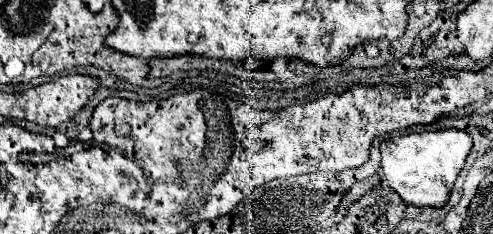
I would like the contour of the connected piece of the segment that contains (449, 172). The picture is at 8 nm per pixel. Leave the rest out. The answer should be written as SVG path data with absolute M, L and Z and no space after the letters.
M437 130L423 134L409 134L381 142L381 168L389 178L389 186L413 206L443 208L449 200L451 188L465 166L473 140L463 130Z

